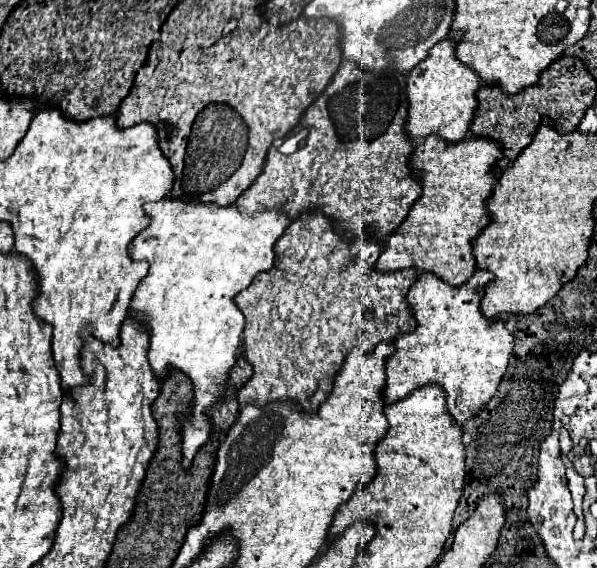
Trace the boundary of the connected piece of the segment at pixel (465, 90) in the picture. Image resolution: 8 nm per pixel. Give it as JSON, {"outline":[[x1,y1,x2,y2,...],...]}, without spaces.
{"outline":[[442,39,436,43,428,57,418,63,408,73,408,117,404,123,404,131,412,145,418,145,424,137,436,135,446,143,464,141,470,129,470,121,476,109,476,89,480,87,480,79,472,69,462,65,454,57,454,43,450,39]]}

